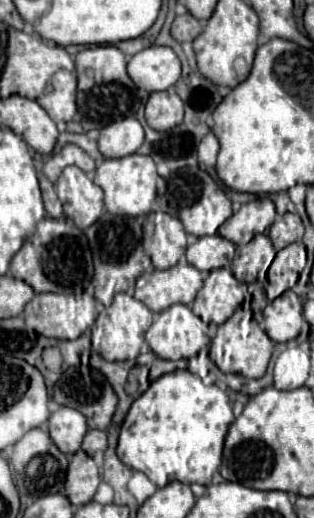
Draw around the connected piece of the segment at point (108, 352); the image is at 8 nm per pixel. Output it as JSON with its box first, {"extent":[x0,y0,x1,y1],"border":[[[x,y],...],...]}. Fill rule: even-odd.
{"extent":[91,292,152,360],"border":[[[120,292],[114,296],[114,302],[110,306],[104,306],[95,299],[98,313],[94,326],[91,327],[92,351],[100,354],[104,360],[134,360],[140,354],[140,348],[144,344],[144,334],[152,324],[152,312],[134,296]]]}

